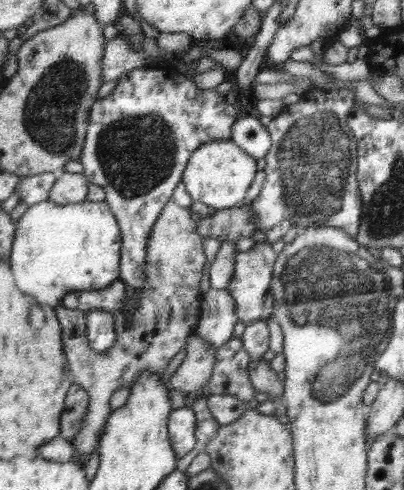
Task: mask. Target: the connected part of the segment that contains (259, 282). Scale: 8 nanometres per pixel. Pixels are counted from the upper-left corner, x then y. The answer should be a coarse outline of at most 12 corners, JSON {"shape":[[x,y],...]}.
{"shape":[[270,243],[237,252],[225,288],[248,325],[272,314]]}

